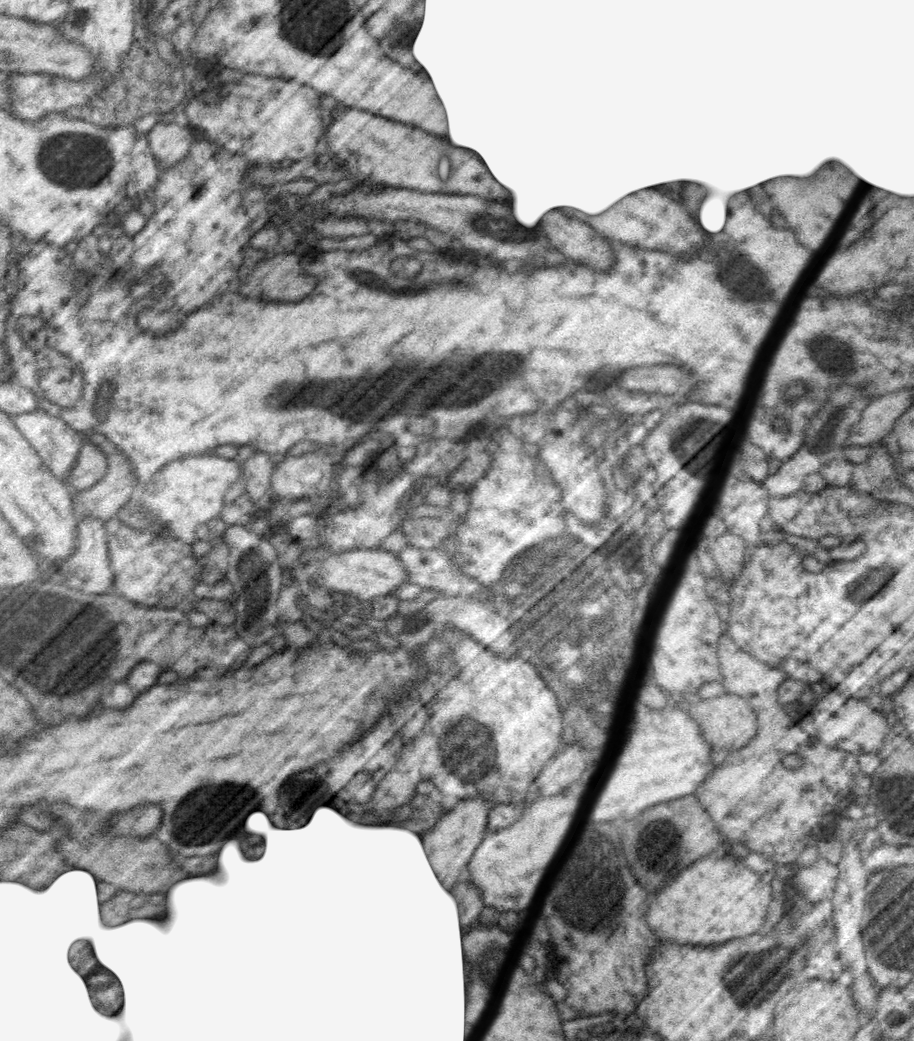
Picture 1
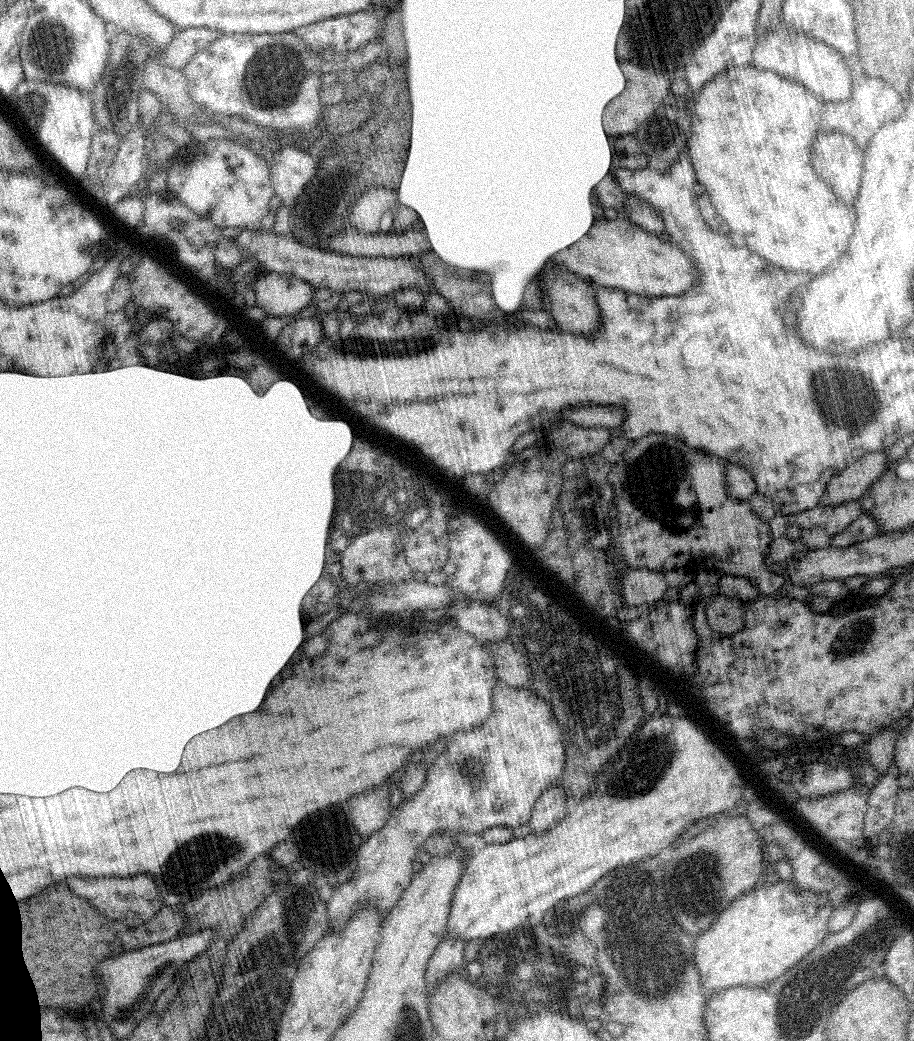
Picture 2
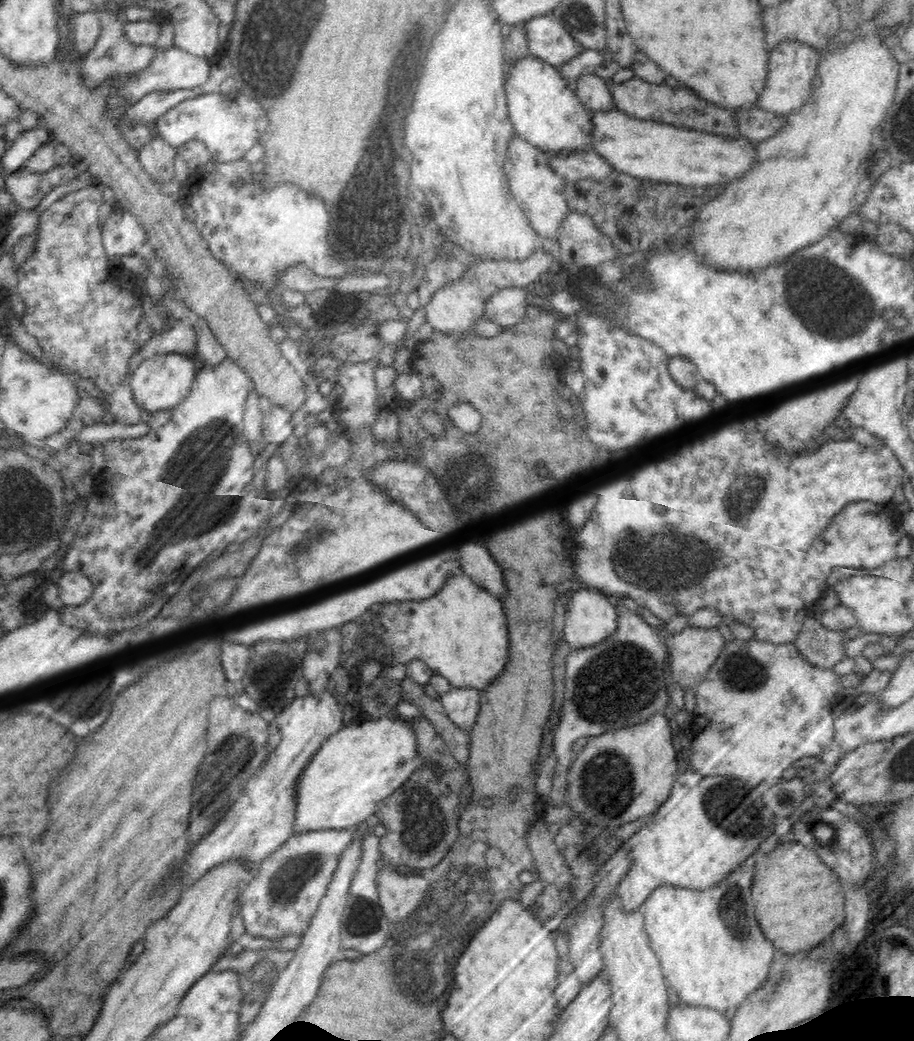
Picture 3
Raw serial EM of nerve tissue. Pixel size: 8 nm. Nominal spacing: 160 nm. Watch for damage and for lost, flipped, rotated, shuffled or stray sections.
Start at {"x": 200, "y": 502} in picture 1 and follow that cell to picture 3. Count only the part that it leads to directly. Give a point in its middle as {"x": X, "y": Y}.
{"x": 160, "y": 383}

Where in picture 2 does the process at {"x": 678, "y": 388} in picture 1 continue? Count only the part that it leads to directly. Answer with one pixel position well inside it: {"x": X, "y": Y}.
{"x": 589, "y": 417}

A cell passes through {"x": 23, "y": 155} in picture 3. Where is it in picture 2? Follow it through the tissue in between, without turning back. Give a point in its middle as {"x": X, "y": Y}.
{"x": 58, "y": 343}

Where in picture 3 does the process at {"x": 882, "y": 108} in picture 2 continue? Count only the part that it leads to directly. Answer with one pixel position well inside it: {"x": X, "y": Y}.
{"x": 810, "y": 18}

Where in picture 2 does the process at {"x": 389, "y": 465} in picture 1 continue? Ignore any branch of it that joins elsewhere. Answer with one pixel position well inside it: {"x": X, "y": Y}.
{"x": 375, "y": 556}

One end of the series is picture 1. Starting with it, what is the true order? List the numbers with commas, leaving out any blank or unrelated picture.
1, 2, 3

